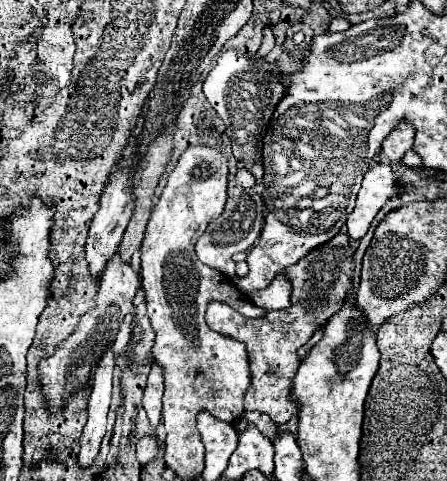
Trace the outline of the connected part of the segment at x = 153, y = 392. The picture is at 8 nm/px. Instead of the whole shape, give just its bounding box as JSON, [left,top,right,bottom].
[143,364,165,428]

